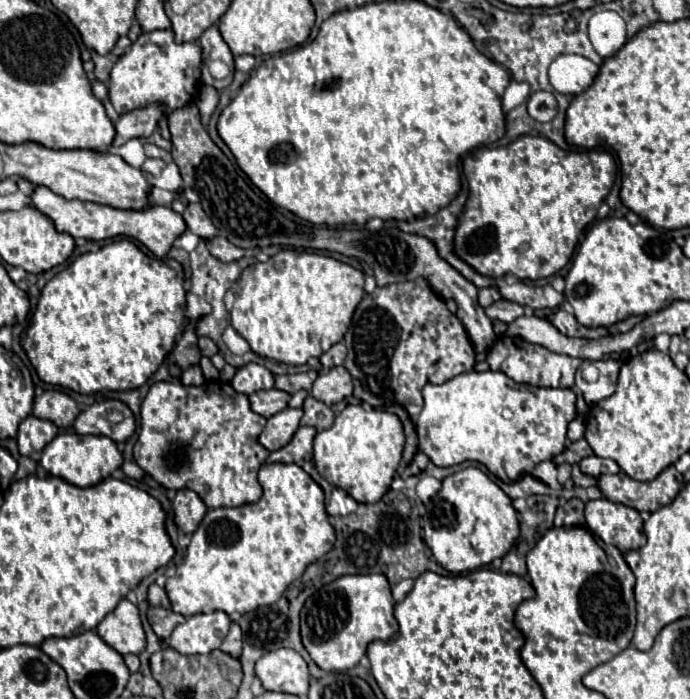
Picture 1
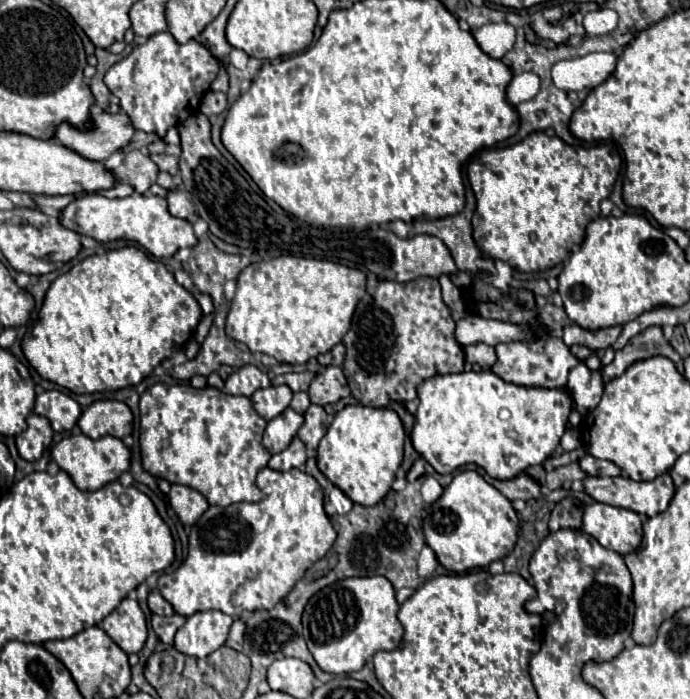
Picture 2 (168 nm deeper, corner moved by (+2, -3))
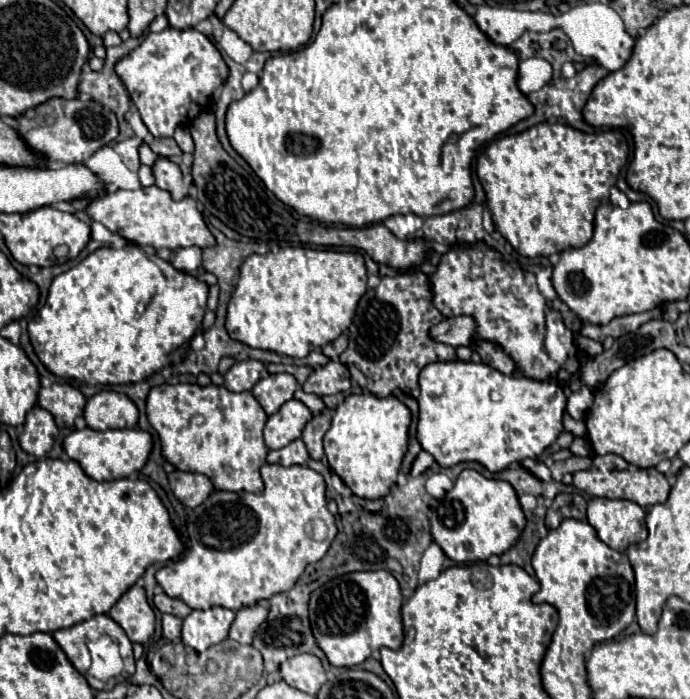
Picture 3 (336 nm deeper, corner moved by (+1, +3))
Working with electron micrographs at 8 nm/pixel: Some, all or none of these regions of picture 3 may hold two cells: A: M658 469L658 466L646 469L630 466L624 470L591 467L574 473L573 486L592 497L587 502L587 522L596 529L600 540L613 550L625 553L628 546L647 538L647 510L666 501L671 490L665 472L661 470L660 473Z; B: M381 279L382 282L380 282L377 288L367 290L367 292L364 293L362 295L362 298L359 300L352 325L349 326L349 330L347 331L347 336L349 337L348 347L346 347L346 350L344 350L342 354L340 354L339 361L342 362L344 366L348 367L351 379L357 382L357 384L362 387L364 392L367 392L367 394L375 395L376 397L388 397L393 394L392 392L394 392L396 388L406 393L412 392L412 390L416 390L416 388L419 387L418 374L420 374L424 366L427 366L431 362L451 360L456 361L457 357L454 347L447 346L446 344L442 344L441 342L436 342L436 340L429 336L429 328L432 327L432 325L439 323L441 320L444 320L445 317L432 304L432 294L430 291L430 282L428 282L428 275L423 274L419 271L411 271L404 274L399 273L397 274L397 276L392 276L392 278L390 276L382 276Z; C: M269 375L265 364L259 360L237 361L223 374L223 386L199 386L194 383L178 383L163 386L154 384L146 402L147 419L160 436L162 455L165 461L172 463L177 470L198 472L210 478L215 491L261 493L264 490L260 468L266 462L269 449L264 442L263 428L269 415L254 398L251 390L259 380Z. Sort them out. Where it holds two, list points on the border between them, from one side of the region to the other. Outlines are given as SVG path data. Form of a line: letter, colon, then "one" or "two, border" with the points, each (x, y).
A: two, border (592, 497), (629, 499), (635, 501), (646, 510)
B: one
C: two, border (223, 385), (232, 392), (250, 391)

